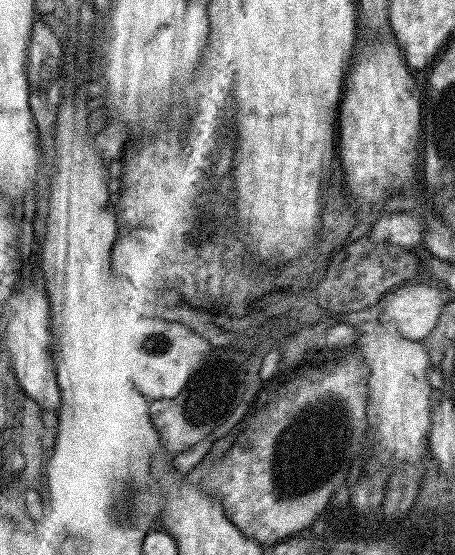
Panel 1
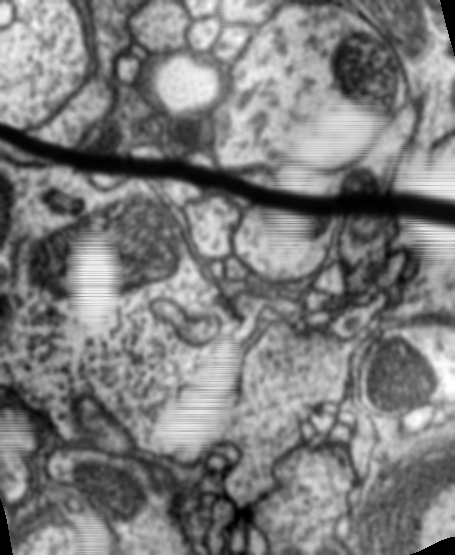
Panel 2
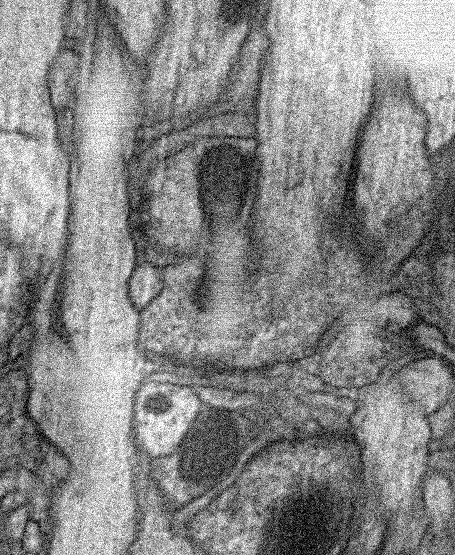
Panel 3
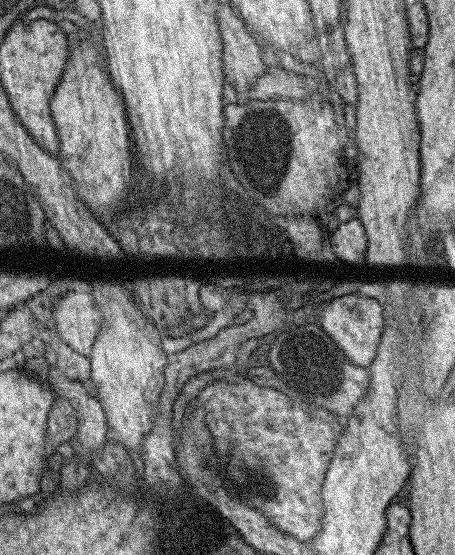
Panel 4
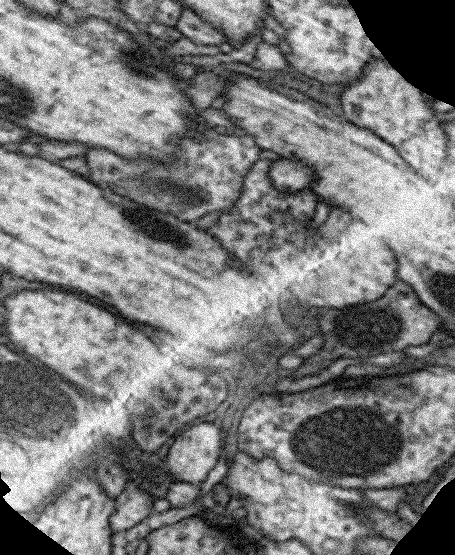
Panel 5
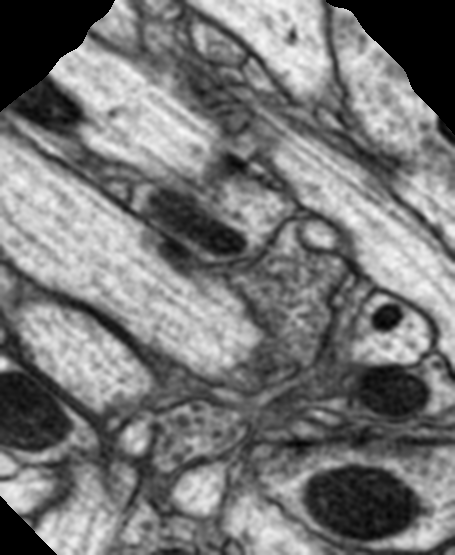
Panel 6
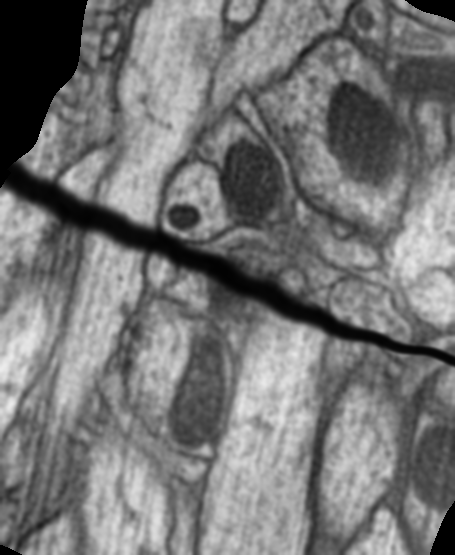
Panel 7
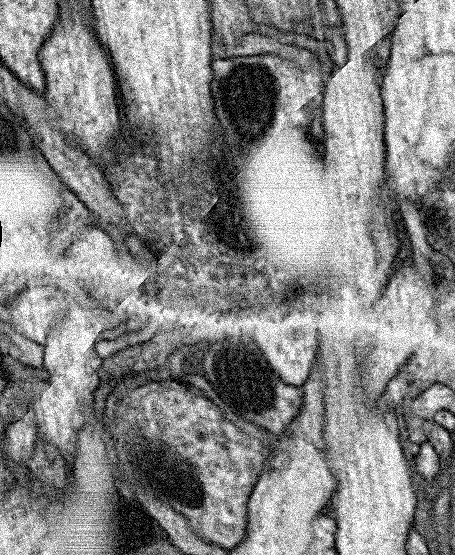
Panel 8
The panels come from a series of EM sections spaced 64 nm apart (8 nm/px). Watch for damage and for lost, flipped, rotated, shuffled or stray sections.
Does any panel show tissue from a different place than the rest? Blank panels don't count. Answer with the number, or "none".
2

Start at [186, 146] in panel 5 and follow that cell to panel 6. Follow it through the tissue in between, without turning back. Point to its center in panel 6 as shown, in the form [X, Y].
[232, 219]

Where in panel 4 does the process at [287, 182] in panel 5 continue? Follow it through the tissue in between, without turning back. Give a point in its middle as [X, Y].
[348, 241]

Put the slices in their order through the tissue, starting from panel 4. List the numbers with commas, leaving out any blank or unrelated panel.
4, 8, 3, 7, 1, 6, 5

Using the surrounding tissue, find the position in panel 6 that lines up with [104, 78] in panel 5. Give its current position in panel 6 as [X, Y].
[159, 109]

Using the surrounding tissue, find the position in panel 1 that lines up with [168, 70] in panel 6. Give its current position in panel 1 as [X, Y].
[96, 40]

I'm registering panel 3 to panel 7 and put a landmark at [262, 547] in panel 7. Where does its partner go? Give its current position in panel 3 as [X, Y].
[331, 76]

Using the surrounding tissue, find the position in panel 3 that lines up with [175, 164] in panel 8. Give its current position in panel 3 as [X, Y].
[301, 239]

